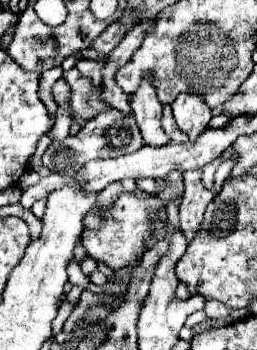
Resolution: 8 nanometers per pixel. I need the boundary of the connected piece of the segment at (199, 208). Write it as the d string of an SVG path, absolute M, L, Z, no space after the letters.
M222 163L214 177L214 187L204 189L200 183L200 169L184 171L184 197L180 203L180 231L190 243L196 237L196 231L204 219L206 207L214 201L214 197L222 191L224 181L230 175L230 163Z

